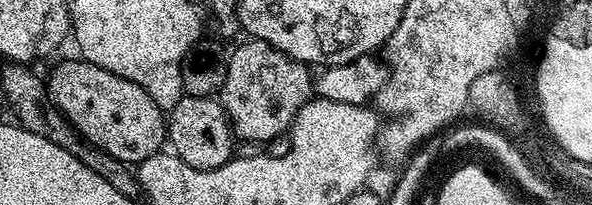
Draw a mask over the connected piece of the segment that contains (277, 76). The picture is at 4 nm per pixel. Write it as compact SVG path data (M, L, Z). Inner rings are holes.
M247 39L244 42L230 50L221 100L231 120L231 132L240 142L266 143L290 130L302 105L312 100L317 85L312 70L302 61L286 57L264 41Z

